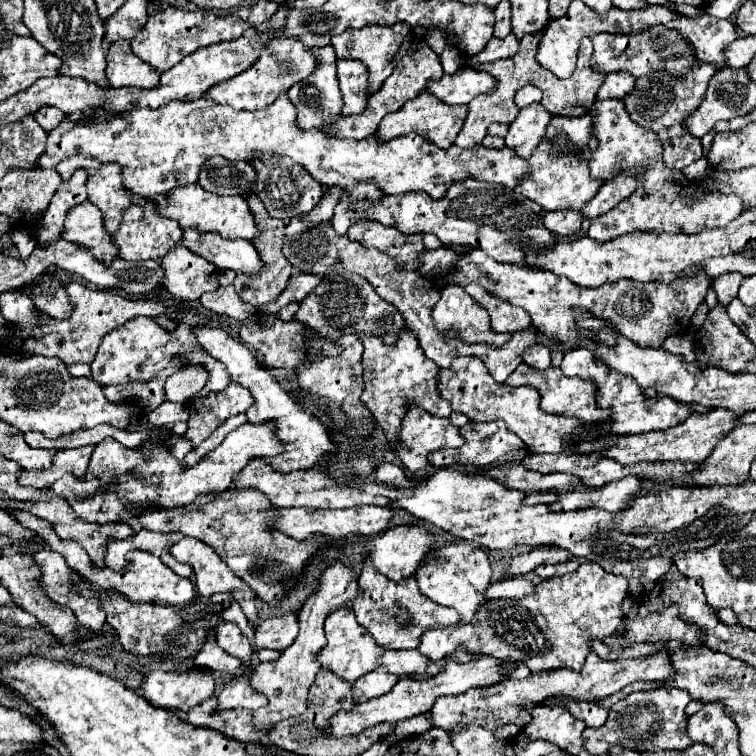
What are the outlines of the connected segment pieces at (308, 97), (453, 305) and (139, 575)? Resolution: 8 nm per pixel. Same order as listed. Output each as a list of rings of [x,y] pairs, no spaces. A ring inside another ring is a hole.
[[[325,45],[325,47],[313,47],[311,49],[315,61],[317,61],[317,67],[315,71],[301,83],[295,83],[287,95],[289,95],[289,101],[297,107],[297,125],[301,129],[311,129],[311,127],[323,127],[327,123],[331,123],[331,117],[335,119],[339,113],[341,113],[341,91],[339,91],[339,83],[337,83],[337,57],[335,57],[335,49],[331,45]]]
[[[461,287],[441,291],[439,303],[433,307],[433,325],[437,331],[455,331],[465,343],[487,343],[503,347],[509,333],[491,333],[487,313]]]
[[[37,521],[33,527],[31,527],[35,533],[39,533],[53,551],[61,553],[65,559],[67,559],[67,565],[71,569],[75,569],[77,573],[81,573],[89,583],[97,585],[97,589],[115,589],[123,595],[127,595],[131,601],[141,601],[141,603],[161,603],[161,605],[171,605],[171,607],[185,607],[185,605],[193,605],[195,599],[197,599],[197,593],[195,593],[195,587],[191,583],[191,579],[187,577],[179,577],[175,575],[167,565],[161,563],[159,557],[155,557],[153,553],[149,551],[133,551],[129,555],[129,565],[123,567],[121,571],[113,571],[109,567],[105,569],[97,569],[91,565],[87,553],[83,551],[83,547],[79,547],[77,543],[71,543],[71,541],[63,541],[57,537],[57,533],[53,531],[51,523],[49,521]]]

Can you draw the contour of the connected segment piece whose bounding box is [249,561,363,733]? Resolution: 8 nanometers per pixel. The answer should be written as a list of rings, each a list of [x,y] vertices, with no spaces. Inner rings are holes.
[[[337,561],[337,563],[329,565],[321,575],[317,591],[307,597],[307,601],[305,601],[305,605],[299,613],[299,635],[293,641],[293,645],[287,647],[287,651],[283,651],[277,661],[261,663],[251,671],[249,685],[255,691],[259,691],[261,695],[265,695],[267,701],[269,701],[263,709],[253,711],[253,727],[257,731],[267,731],[269,733],[279,721],[297,717],[305,711],[307,691],[309,691],[311,683],[315,681],[317,671],[321,669],[319,663],[315,663],[315,651],[319,651],[319,647],[325,647],[325,643],[327,643],[327,639],[323,635],[323,621],[335,609],[339,609],[339,607],[347,605],[349,601],[357,599],[359,595],[363,595],[363,591],[359,589],[359,569],[361,569],[361,565],[363,565],[363,561],[359,565],[343,563],[343,561]]]

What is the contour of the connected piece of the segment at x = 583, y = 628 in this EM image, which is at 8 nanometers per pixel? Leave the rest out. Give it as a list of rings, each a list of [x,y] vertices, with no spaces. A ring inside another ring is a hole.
[[[583,563],[577,571],[567,573],[563,577],[547,579],[535,587],[535,591],[525,599],[491,599],[475,619],[463,627],[449,625],[449,627],[429,627],[421,635],[419,653],[429,657],[433,663],[439,663],[443,657],[455,653],[457,647],[465,647],[471,653],[487,653],[495,655],[497,659],[515,659],[525,663],[531,671],[547,671],[547,669],[571,669],[581,671],[585,665],[585,657],[591,651],[589,641],[598,639],[603,641],[615,633],[617,625],[623,621],[621,599],[627,595],[629,585],[625,577],[613,575],[603,571],[597,563]]]

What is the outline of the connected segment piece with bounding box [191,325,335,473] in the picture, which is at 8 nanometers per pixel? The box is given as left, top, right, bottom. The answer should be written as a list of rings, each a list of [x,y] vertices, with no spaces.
[[[195,325],[191,327],[193,329],[193,335],[197,339],[197,343],[209,351],[211,357],[219,359],[231,379],[243,387],[247,387],[255,399],[253,407],[247,409],[247,421],[251,423],[263,423],[263,421],[273,421],[275,427],[277,427],[277,435],[279,439],[283,439],[283,443],[287,443],[287,451],[283,455],[279,455],[279,459],[267,459],[267,463],[271,463],[277,471],[283,471],[283,473],[289,473],[289,471],[297,471],[297,469],[309,469],[313,467],[317,461],[321,461],[323,455],[327,455],[329,451],[335,449],[333,441],[329,439],[327,435],[327,429],[313,417],[313,415],[307,415],[277,383],[277,379],[269,373],[269,369],[265,369],[257,357],[253,357],[253,353],[241,343],[241,341],[235,341],[227,335],[225,329],[219,329],[219,327],[209,327],[209,325]]]

